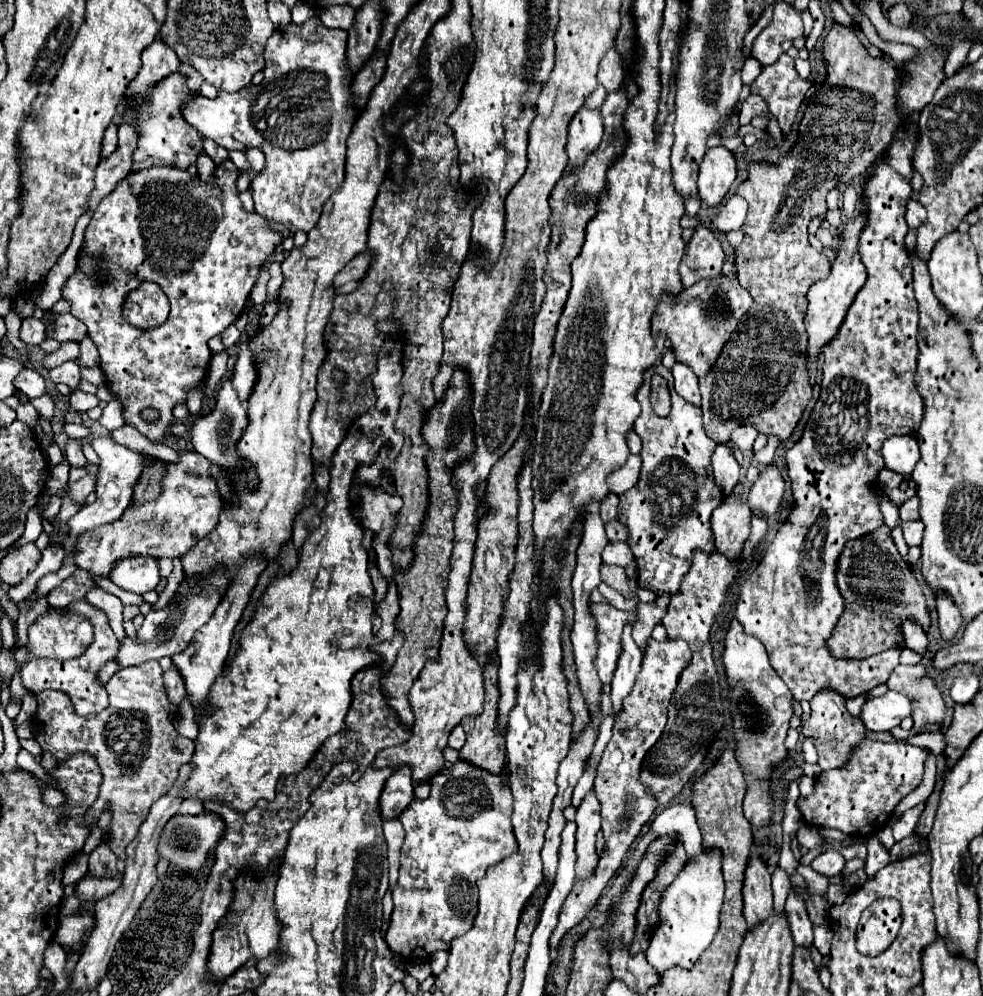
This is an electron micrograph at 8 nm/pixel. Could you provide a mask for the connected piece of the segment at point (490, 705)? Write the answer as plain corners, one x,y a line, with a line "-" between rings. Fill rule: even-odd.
494,660
488,662
488,666
484,666
484,690
486,690
486,698
484,698
484,712
476,718
466,718
462,722
462,728
466,732
466,744
460,750
460,760
476,766
476,768
484,768
488,772
500,772
504,766
504,738
498,734
496,730
496,720
498,720
498,668
494,664

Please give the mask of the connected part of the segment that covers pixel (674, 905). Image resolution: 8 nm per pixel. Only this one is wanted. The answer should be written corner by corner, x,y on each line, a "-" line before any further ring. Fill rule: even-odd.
702,852
694,862
688,862
676,880
668,886
660,902
660,928
652,934
646,950
646,960
658,974
672,966
692,968
698,956
712,944
718,924
720,906
724,896
724,880
720,870
720,852

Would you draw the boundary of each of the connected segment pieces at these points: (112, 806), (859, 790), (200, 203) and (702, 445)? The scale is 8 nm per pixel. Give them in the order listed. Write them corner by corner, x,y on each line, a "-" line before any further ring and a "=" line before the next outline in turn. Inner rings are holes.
152,660
152,662
144,662
140,666
132,666
132,668
116,672
108,680
106,690
108,690
108,696
110,696
108,710
102,710
100,714
92,714
92,718
80,718
80,714
76,714
72,710
72,702
68,700
68,696
64,692
58,692
58,690
40,692
36,696
38,708
36,708
36,714
32,718
32,730
34,730
34,738
38,740
38,744
42,748
40,764
46,770
56,770
58,762
66,760
70,754
74,754
78,750
88,750
90,754
94,754
98,758
104,782
100,786
100,798
94,802
94,806
88,812
88,822
92,822
92,818
102,814
104,810
110,810
112,812
112,826
110,826
108,834
90,834
82,852
92,854
92,850
96,850
98,846
112,844
110,850
120,860
126,860
124,848
138,834
138,828
146,820
150,806
160,796
168,794
168,790
176,782
176,774
180,772
180,766
184,766
184,762
190,762
192,752
194,752
194,742
180,736
174,730
172,720
178,712
178,706
172,706
172,702
166,696
164,682
162,682
162,668
158,666
158,662
=
864,740
852,752
846,766
826,770
816,776
814,792
798,798
798,808
806,824
816,828
836,828
850,836
872,836
876,828
884,826
898,802
908,796
924,776
924,762
928,752
904,742
872,742
=
232,160
216,164
212,182
202,182
200,178
192,178
186,170
172,166
152,166
132,172
100,202
84,232
86,252
92,256
104,254
102,266
108,268
106,272
112,272
112,280
98,284
94,278
74,272
62,290
62,296
72,304
72,314
88,326
88,336
100,352
100,368
106,374
106,386
122,400
126,422
152,442
160,442
166,436
174,420
172,408
178,402
186,402
186,392
198,386
208,374
212,354
206,342
224,332
242,314
264,260
268,260
284,240
282,234
270,228
266,218
244,210
236,188
238,174
240,170
-
142,280
156,282
170,300
168,320
152,330
140,330
124,322
122,314
128,290
136,290
-
144,408
156,408
160,414
158,420
146,422
140,414
=
662,364
644,370
644,382
636,392
642,414
634,422
634,432
642,440
642,470
640,482
620,496
618,522
628,526
628,546
638,562
638,586
654,594
676,594
684,574
690,568
692,552
714,552
710,516
722,502
724,494
712,476
710,458
716,442
712,442
702,428
700,406
688,404
674,390
672,372
-
660,374
668,380
672,410
668,418
654,414
650,406
650,376
-
668,480
668,486
660,484

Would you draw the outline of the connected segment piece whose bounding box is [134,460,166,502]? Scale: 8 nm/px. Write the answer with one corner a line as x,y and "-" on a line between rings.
156,460
150,466
144,468
144,474
140,476
138,484
134,486
134,498
138,502
144,502
146,498
156,498
156,494
160,492
160,478
164,474
164,462

